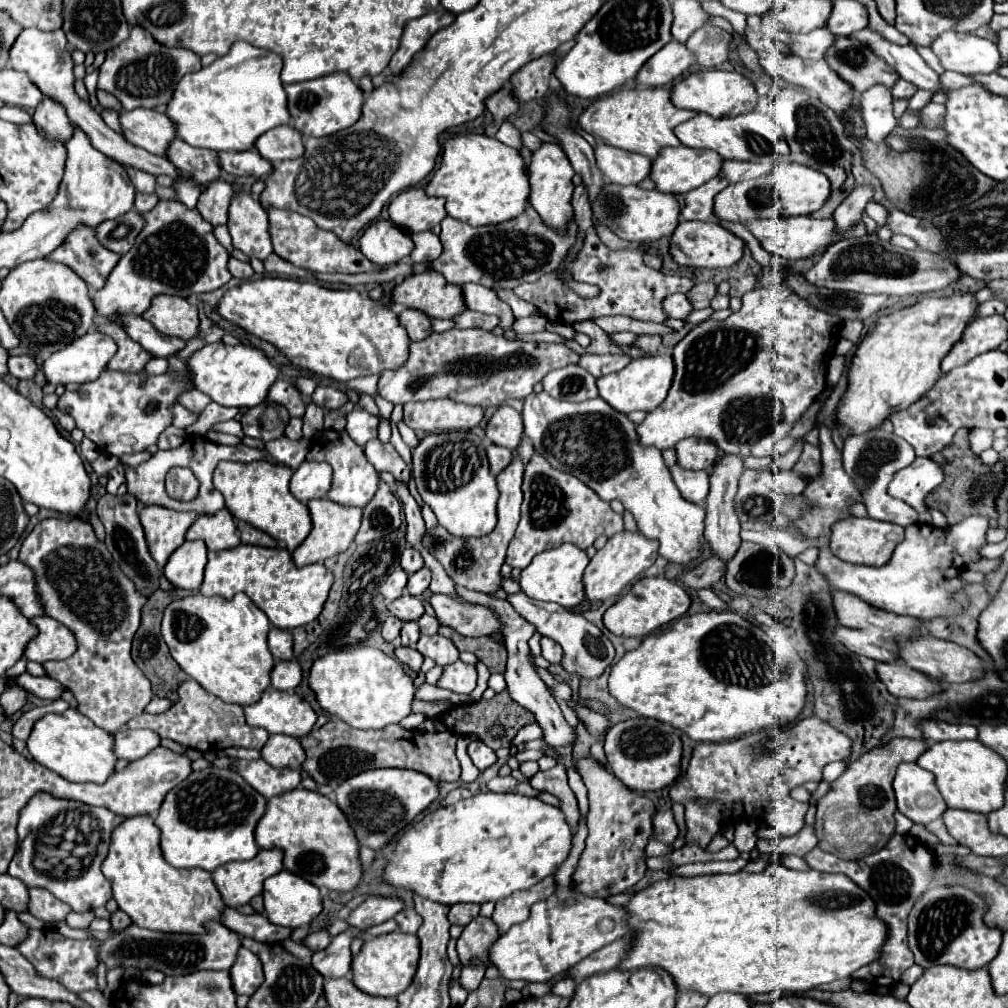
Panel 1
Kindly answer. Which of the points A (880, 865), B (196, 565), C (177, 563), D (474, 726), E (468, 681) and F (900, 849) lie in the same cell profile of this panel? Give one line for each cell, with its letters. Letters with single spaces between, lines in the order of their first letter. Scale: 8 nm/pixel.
A F
B C
D
E

